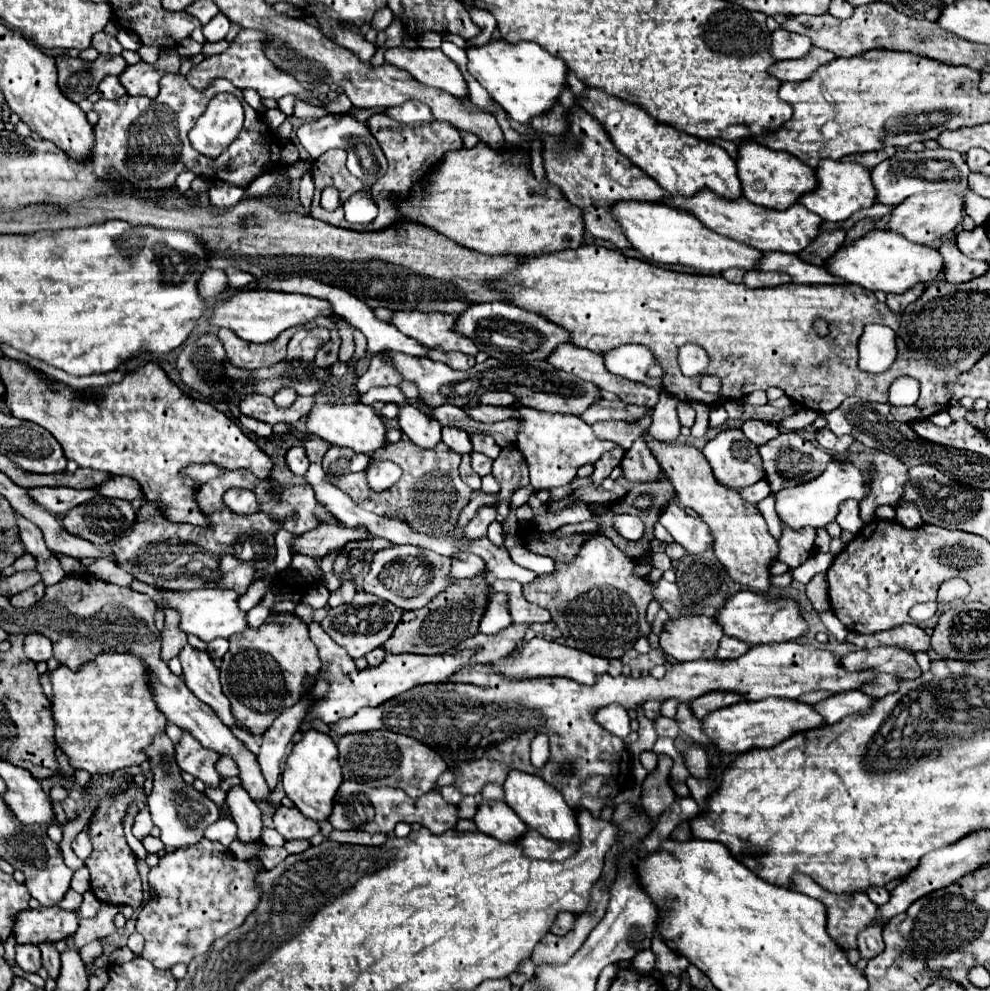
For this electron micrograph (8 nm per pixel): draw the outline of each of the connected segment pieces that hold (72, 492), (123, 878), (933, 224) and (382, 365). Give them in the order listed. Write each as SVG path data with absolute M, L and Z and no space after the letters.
M35 487L35 489L27 489L27 493L35 503L39 503L43 509L47 509L53 515L67 513L73 507L97 495L95 489L91 491L91 489L69 489L69 487Z
M113 795L107 799L101 799L89 823L89 837L93 843L93 853L85 861L85 865L91 871L91 891L103 903L131 905L133 909L139 909L143 901L141 879L139 879L135 855L131 847L127 845L125 833L123 833L123 817L127 815L129 807L113 807L113 803L115 803Z
M919 193L919 195L913 195L911 199L905 199L899 207L893 209L885 229L899 231L899 235L903 235L905 239L911 239L913 243L929 245L935 239L941 239L943 235L953 231L961 223L963 209L965 209L965 201L955 193Z
M375 355L371 359L371 365L367 373L363 373L357 381L357 393L363 395L371 387L387 387L387 385L399 385L403 377L393 369L391 363L387 363L381 355Z

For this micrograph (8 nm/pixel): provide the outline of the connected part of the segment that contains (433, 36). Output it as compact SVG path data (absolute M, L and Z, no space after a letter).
M423 33L423 37L419 39L419 47L425 47L425 49L439 49L442 41L442 36L439 35L439 33Z

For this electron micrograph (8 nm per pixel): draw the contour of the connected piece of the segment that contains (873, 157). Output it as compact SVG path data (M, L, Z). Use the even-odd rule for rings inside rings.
M887 147L884 151L873 151L873 153L859 153L859 155L851 155L849 159L851 159L851 161L861 163L861 165L863 165L863 167L867 167L867 169L873 169L873 167L877 167L881 161L885 161L887 157L893 157L895 153L895 148Z

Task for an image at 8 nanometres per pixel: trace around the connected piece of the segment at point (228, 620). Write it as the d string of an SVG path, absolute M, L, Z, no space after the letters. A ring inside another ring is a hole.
M159 589L159 593L165 599L165 607L175 609L179 613L179 617L181 617L179 619L179 629L189 633L189 635L197 635L205 643L209 643L209 641L213 641L217 637L229 639L231 635L243 633L247 629L245 613L237 605L239 595L235 591L227 591L227 589L199 589L199 591L167 591L167 589Z

